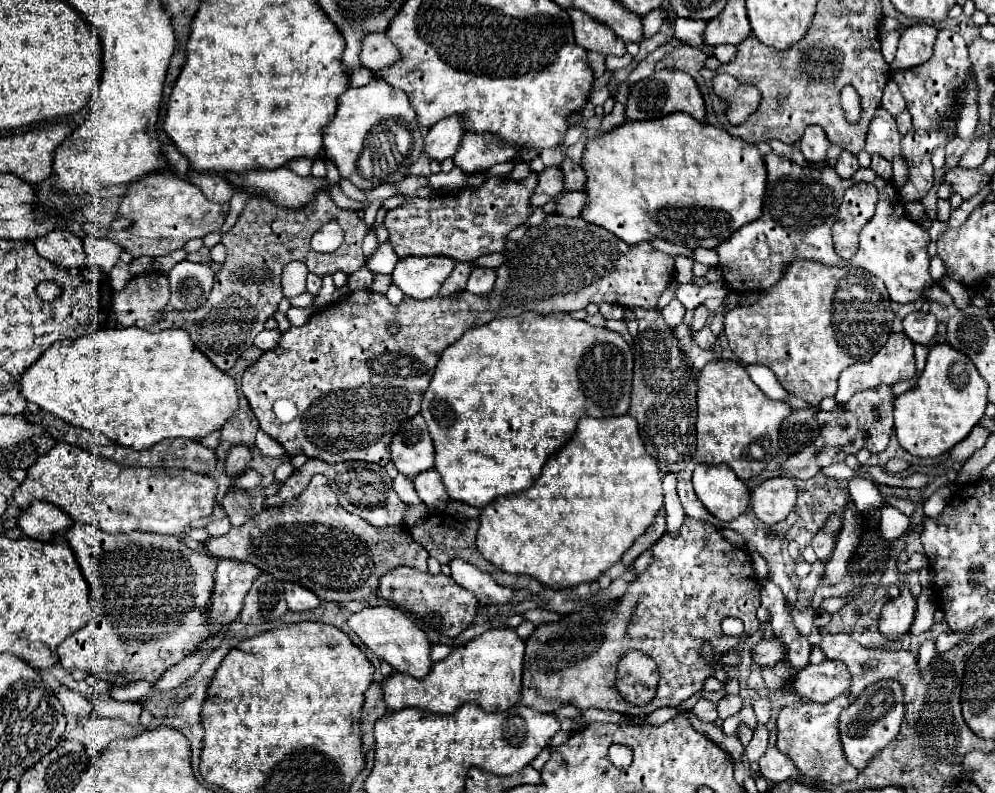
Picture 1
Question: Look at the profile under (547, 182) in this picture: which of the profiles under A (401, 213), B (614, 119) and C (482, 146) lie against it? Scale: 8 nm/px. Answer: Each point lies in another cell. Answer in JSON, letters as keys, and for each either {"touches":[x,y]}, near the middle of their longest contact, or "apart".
{"A":{"touches":[533,192]},"B":"apart","C":"apart"}

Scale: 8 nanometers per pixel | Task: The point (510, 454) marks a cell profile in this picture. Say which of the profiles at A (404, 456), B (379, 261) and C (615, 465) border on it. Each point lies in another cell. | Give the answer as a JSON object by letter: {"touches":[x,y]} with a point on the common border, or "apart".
{"A":{"touches":[430,437]},"B":"apart","C":{"touches":[551,454]}}

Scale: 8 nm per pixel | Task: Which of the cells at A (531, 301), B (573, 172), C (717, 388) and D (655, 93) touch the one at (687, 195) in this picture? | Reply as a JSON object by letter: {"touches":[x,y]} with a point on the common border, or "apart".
{"A":{"touches":[612,232]},"B":{"touches":[585,174]},"C":"apart","D":{"touches":[667,115]}}

